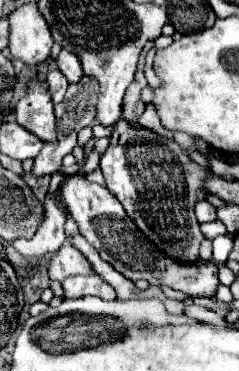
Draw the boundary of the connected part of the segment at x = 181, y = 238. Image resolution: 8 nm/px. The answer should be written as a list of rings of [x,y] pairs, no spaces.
[[[126,120],[114,124],[108,140],[110,144],[100,158],[106,188],[118,198],[138,228],[166,254],[186,262],[198,260],[198,246],[204,236],[194,216],[194,204],[206,196],[202,188],[206,172],[174,140],[148,128],[136,128]]]

